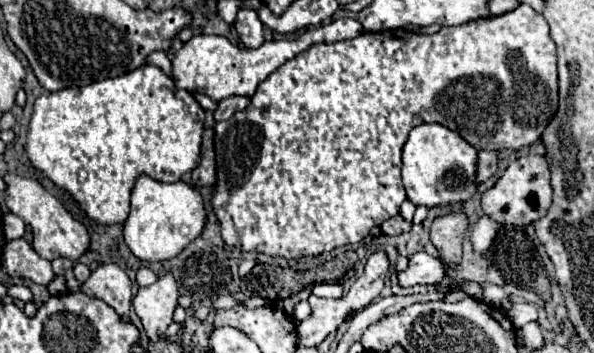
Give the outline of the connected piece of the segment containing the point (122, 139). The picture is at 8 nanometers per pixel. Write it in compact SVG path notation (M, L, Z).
M146 64L118 78L94 82L84 88L66 88L36 98L28 126L26 152L32 166L44 172L56 186L68 190L88 218L98 224L116 224L128 218L130 192L140 174L158 182L178 182L198 166L204 130L204 110L186 90L178 90L174 80L158 66Z

